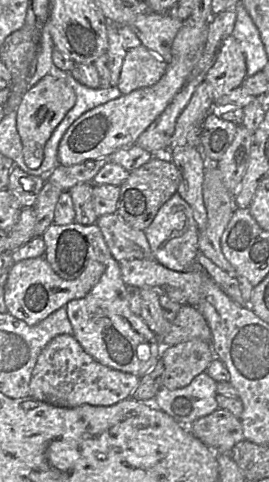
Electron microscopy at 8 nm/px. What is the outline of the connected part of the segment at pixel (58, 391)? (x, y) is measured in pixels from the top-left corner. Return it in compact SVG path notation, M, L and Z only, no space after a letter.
M64 334L53 338L42 350L32 372L29 391L30 397L57 407L111 406L121 400L130 398L139 382L139 376L100 364L84 351L73 335Z

